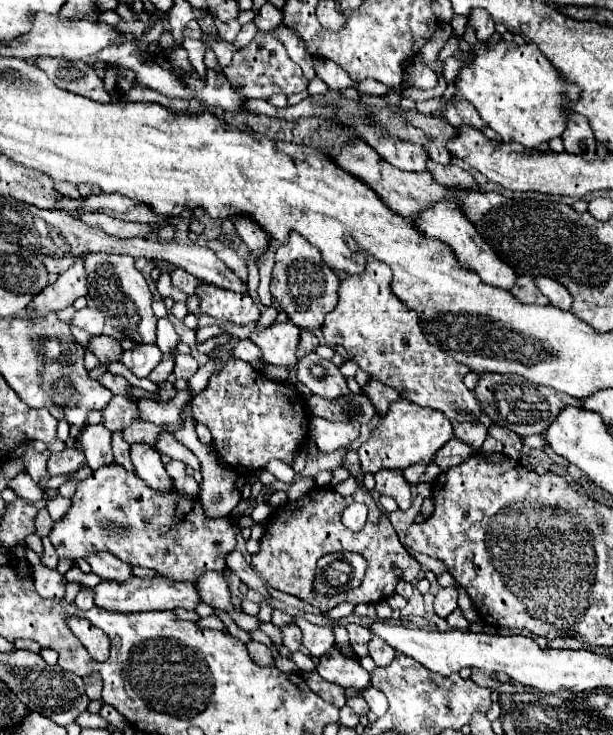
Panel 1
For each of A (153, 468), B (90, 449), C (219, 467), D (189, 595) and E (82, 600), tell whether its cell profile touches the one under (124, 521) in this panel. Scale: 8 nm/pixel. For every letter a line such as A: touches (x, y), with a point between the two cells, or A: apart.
A: touches (150, 488)
B: touches (104, 465)
C: touches (208, 516)
D: touches (174, 580)
E: apart

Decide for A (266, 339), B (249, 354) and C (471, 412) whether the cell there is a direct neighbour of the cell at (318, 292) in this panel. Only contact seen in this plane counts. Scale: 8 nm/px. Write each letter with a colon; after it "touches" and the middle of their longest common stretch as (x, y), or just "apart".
A: touches (294, 324)
B: apart
C: touches (334, 308)

